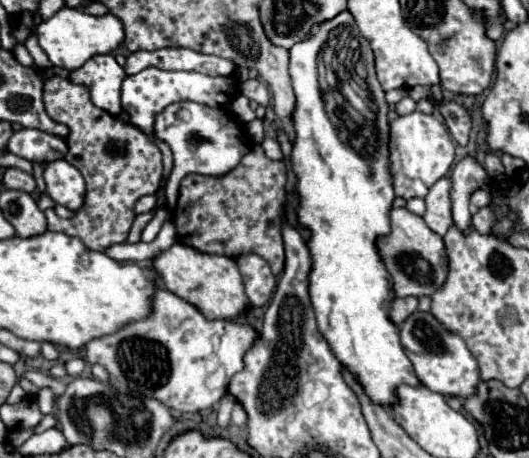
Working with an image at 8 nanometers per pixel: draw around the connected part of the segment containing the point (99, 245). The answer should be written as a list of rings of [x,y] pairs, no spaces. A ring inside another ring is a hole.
[[[53,75],[53,77],[45,79],[43,103],[45,103],[47,115],[53,121],[63,123],[69,129],[69,135],[65,137],[65,143],[69,147],[65,161],[75,165],[81,171],[81,175],[85,177],[85,183],[87,183],[85,205],[71,219],[49,219],[47,217],[47,223],[49,223],[47,229],[49,231],[61,231],[61,233],[73,235],[73,237],[81,237],[81,241],[85,241],[85,245],[89,245],[89,249],[97,249],[97,251],[103,251],[105,247],[115,245],[115,243],[125,243],[125,237],[127,237],[131,223],[135,219],[135,211],[133,211],[135,201],[139,197],[151,195],[159,189],[161,175],[163,175],[163,163],[161,163],[159,147],[138,127],[133,127],[131,123],[123,123],[119,117],[113,117],[111,113],[95,107],[91,103],[89,89],[85,85],[73,83],[67,77]],[[109,144],[113,144],[115,148],[118,148],[118,151],[109,153]]]

